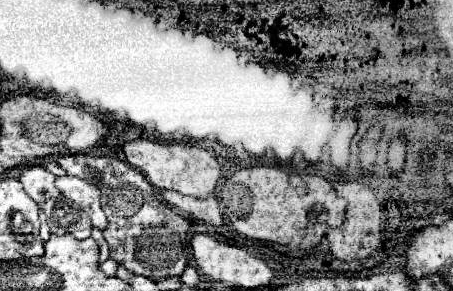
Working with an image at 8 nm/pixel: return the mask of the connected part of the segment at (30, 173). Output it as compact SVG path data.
M23 166L19 176L25 192L37 202L43 204L47 198L59 198L61 192L55 188L55 176L47 172L43 166Z

